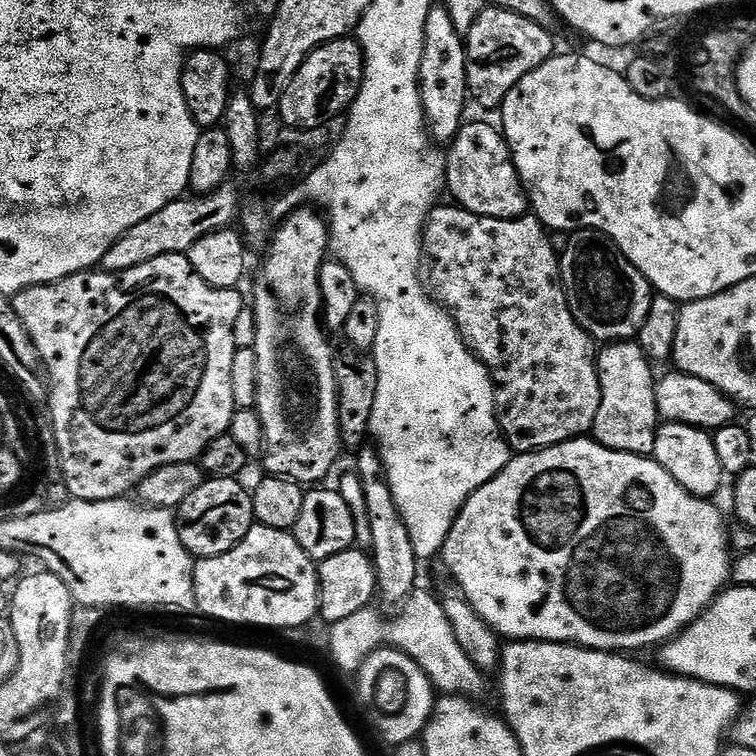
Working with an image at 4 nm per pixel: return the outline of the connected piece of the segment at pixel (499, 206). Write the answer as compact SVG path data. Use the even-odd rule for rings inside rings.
M465 123L446 152L446 188L459 207L490 218L514 220L529 211L528 194L512 161L503 131L492 124Z

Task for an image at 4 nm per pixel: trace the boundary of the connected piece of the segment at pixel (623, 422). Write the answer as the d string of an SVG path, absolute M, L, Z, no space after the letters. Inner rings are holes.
M632 340L608 342L599 349L598 371L600 373L600 405L594 418L591 435L602 446L635 456L651 457L655 450L658 427L656 411L656 381L652 376L653 365Z

